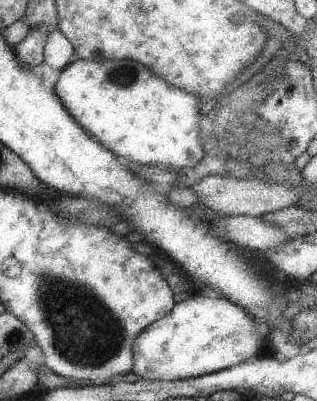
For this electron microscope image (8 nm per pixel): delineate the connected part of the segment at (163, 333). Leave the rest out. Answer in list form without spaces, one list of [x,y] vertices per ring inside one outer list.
[[[196,292],[189,299],[177,302],[173,309],[148,325],[133,341],[133,373],[143,380],[182,380],[217,373],[224,369],[245,363],[251,357],[259,356],[264,343],[269,339],[263,325],[249,315],[243,307],[213,293]]]

